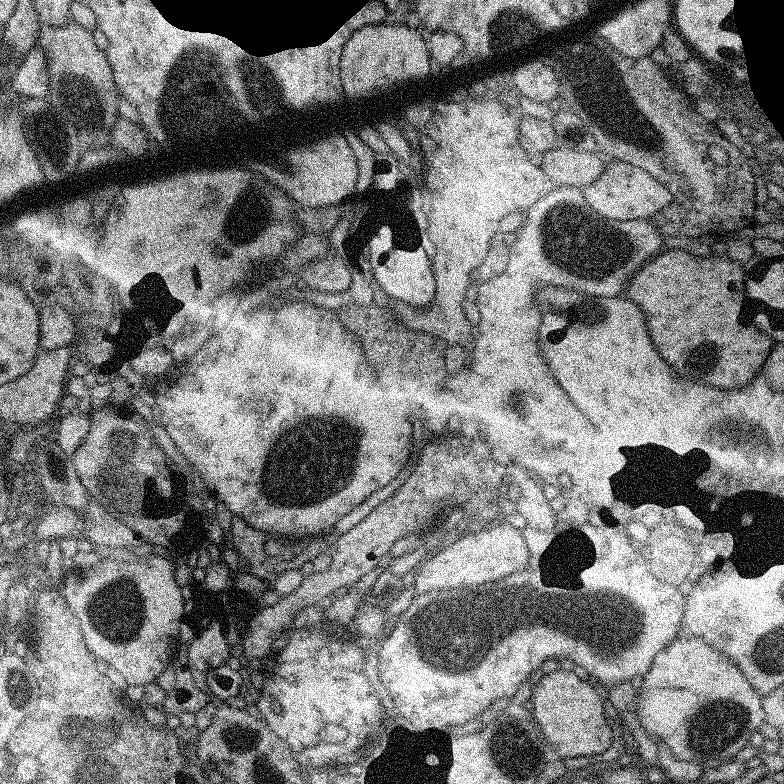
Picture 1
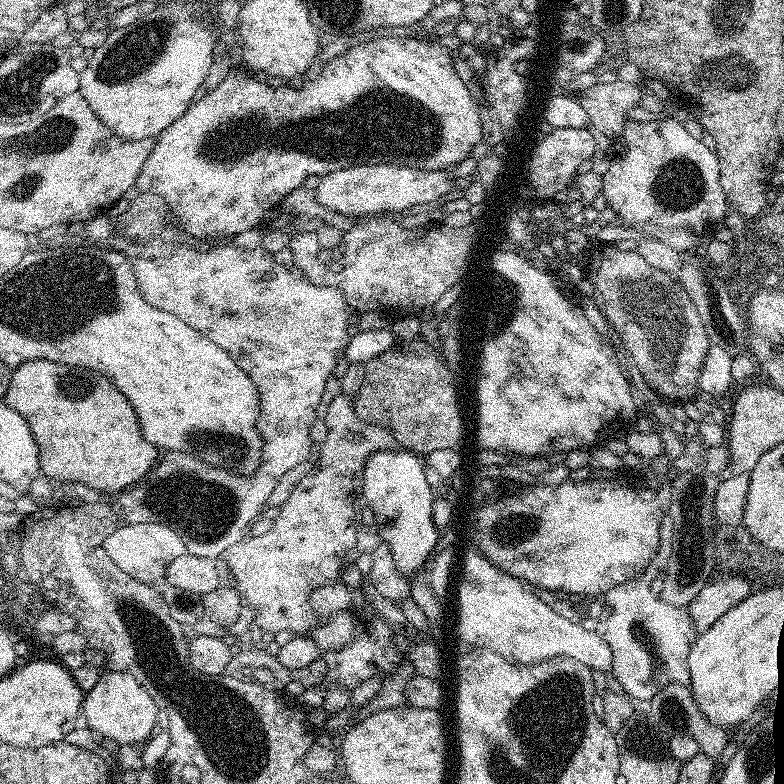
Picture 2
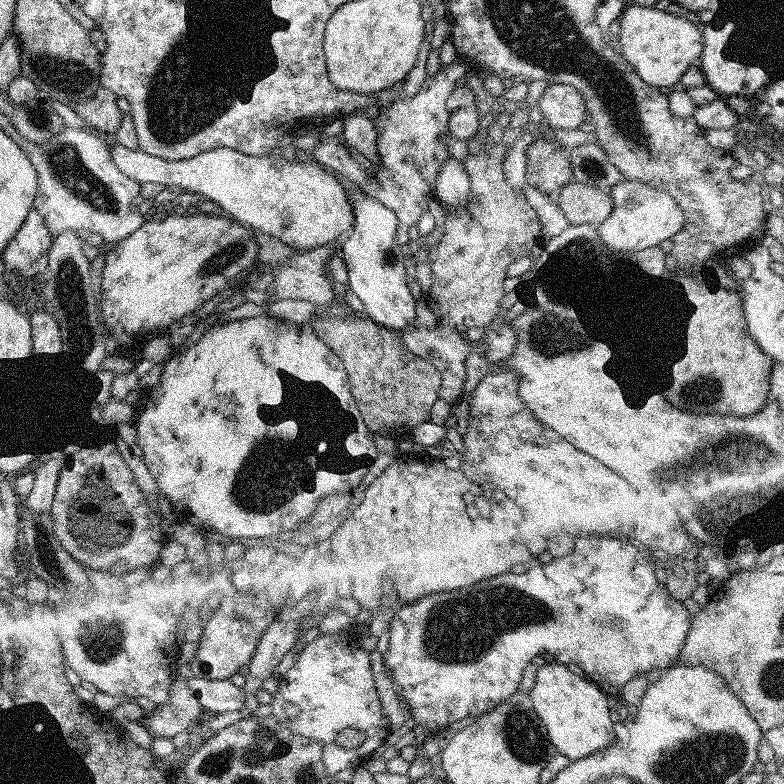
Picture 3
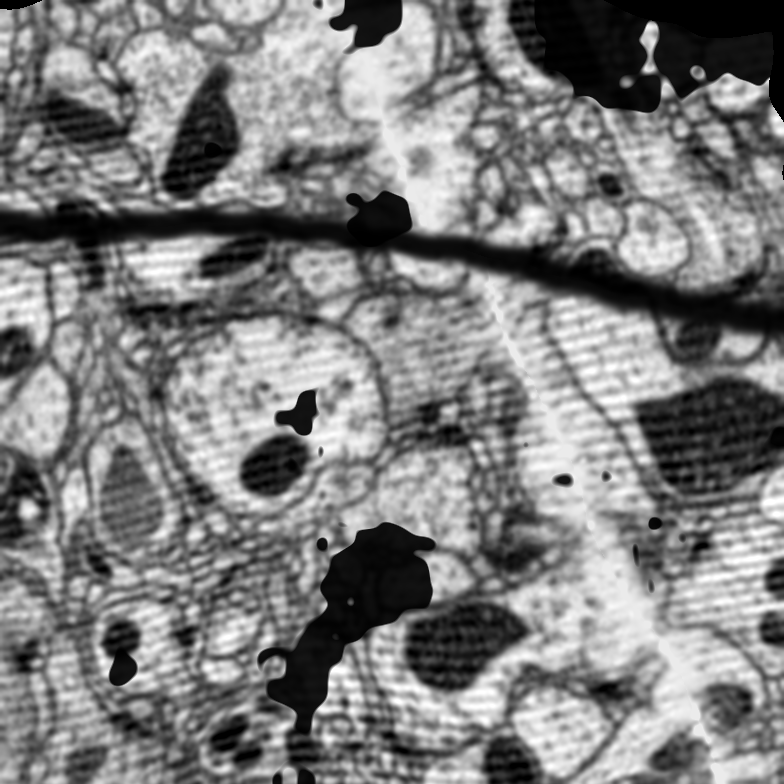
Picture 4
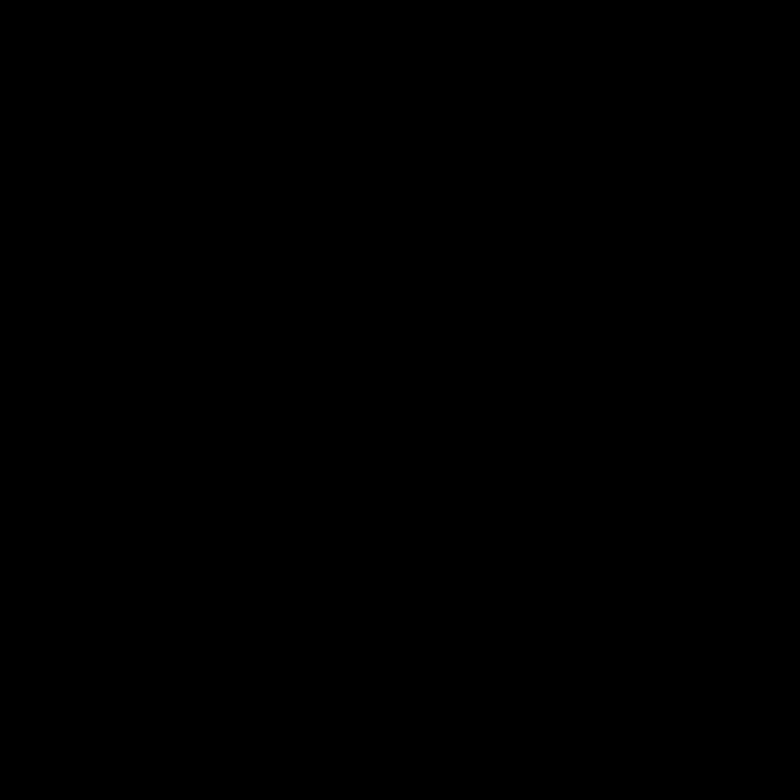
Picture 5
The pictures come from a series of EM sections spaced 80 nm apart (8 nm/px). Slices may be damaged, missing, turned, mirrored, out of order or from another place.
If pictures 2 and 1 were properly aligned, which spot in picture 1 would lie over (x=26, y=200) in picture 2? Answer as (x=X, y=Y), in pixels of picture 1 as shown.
(x=783, y=582)

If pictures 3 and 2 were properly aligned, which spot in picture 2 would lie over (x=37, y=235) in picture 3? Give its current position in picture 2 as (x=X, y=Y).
(x=710, y=602)

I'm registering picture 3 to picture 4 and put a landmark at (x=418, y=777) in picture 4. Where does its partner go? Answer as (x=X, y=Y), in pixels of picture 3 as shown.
(x=438, y=758)

